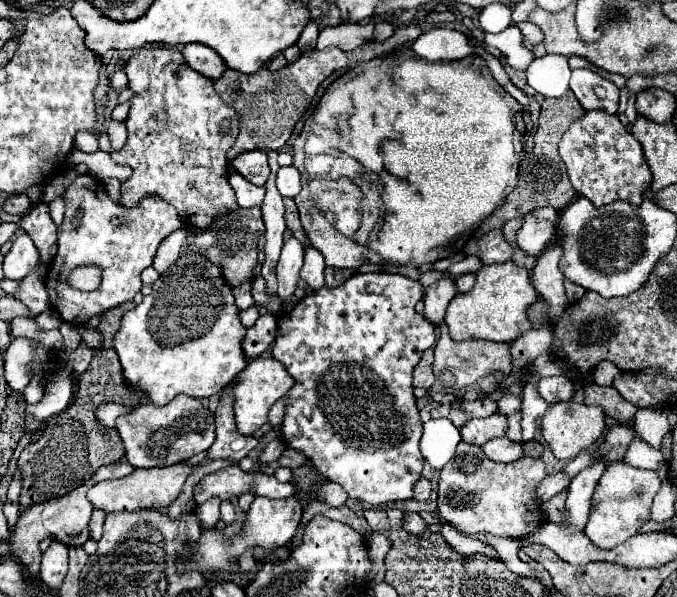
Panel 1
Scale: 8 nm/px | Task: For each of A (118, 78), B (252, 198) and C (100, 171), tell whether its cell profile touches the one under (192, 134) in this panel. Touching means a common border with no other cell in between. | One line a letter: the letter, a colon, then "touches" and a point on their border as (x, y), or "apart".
A: touches (126, 75)
B: touches (232, 189)
C: touches (122, 164)

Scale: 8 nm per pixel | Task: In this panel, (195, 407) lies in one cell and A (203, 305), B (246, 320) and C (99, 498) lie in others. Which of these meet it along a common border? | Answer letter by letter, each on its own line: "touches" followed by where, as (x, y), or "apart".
A: touches (172, 399)
B: apart
C: touches (159, 467)

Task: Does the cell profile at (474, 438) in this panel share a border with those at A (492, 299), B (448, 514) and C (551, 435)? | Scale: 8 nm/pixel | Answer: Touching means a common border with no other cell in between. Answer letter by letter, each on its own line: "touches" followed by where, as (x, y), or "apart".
A: apart
B: touches (470, 444)
C: apart

